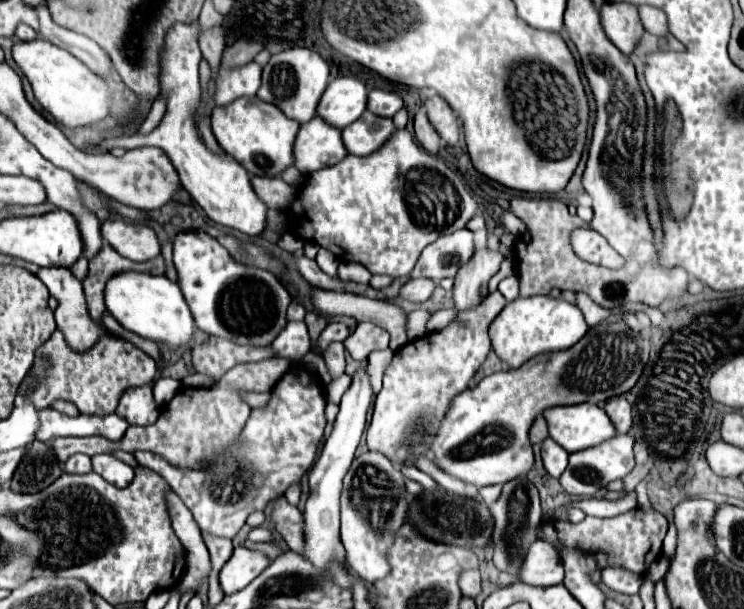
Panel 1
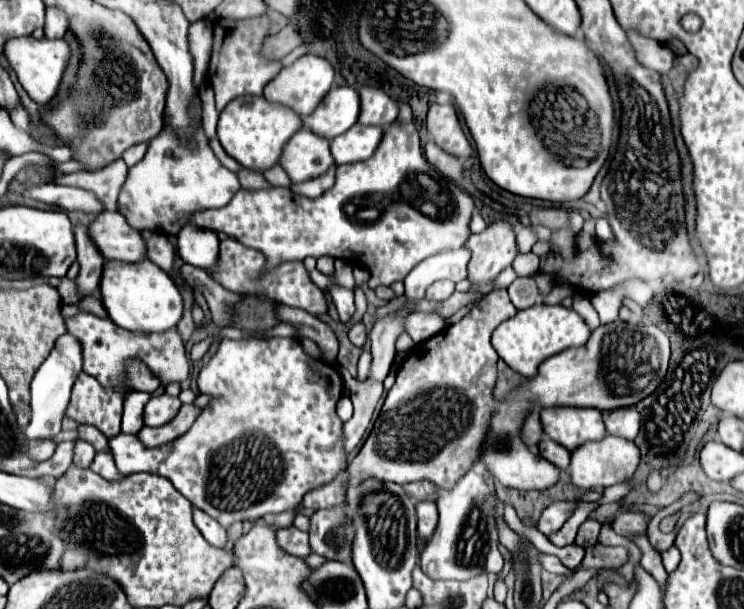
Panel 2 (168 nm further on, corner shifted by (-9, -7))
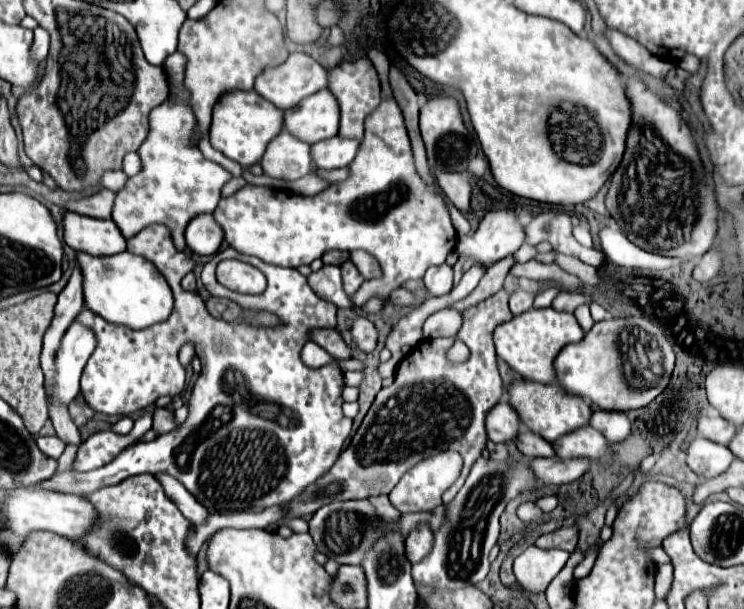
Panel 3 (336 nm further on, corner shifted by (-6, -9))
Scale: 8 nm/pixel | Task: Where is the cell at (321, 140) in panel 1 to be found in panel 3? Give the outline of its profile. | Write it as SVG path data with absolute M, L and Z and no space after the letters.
M280 131L280 135L276 135L264 151L260 165L264 175L272 179L296 181L312 171L310 145L298 141L288 131Z

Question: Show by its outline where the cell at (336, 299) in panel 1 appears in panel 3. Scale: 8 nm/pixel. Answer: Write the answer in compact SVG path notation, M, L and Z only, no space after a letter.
M448 307L442 311L432 313L426 323L424 323L424 337L434 339L434 337L454 337L462 327L462 313Z

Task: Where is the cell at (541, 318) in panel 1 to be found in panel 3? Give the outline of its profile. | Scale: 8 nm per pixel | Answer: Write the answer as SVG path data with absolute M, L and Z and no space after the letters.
M552 307L548 309L530 309L522 315L512 317L510 321L502 323L494 331L494 343L496 353L500 359L504 359L520 377L538 381L538 383L554 383L556 371L554 371L554 357L560 353L560 349L568 343L580 341L584 337L582 327L578 325L576 317L572 313L562 313Z

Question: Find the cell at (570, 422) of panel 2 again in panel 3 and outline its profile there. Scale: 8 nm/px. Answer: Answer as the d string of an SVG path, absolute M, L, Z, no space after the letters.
M514 379L508 389L508 403L510 407L518 413L520 417L520 423L538 433L540 437L544 437L546 441L556 441L558 437L578 429L578 427L584 427L588 425L590 421L590 415L592 415L592 409L590 405L580 397L580 395L572 395L572 393L566 393L562 387L558 387L556 383L552 385L542 385L542 383L532 383L532 381L526 381L526 379Z

